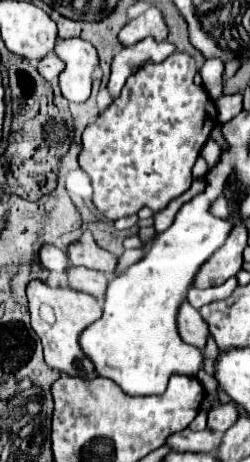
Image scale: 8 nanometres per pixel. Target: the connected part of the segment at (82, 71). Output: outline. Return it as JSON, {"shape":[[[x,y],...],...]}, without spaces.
{"shape":[[[57,37],[53,53],[65,63],[59,87],[67,101],[81,103],[91,93],[91,73],[97,69],[97,51],[81,37]]]}

